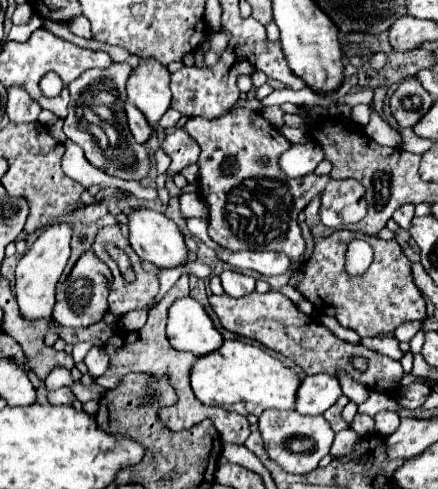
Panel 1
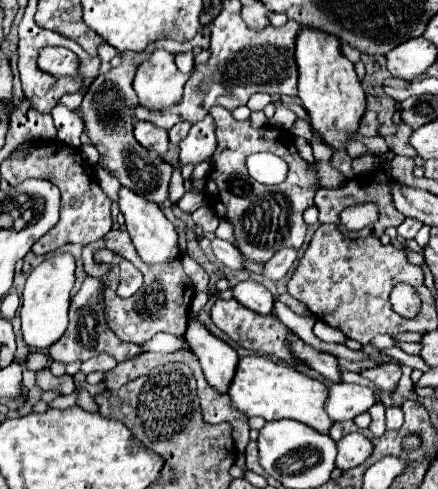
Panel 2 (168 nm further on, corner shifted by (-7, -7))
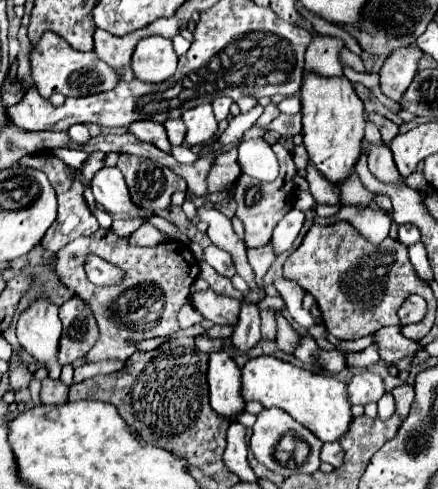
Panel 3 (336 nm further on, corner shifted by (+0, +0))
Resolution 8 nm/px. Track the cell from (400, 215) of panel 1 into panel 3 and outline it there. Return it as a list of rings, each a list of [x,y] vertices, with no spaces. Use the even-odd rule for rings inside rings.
[[[400,225],[398,241],[404,245],[412,245],[412,243],[420,241],[420,231],[416,229],[416,225]]]

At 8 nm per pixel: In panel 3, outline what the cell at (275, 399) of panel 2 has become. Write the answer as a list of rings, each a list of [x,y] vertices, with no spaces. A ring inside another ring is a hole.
[[[260,355],[254,359],[248,359],[248,363],[242,367],[242,397],[244,401],[258,401],[264,409],[278,407],[286,413],[290,413],[298,423],[302,423],[306,429],[310,429],[320,441],[338,441],[342,433],[348,431],[348,423],[352,421],[350,403],[346,397],[346,387],[342,381],[336,381],[330,375],[320,375],[302,367],[296,367],[292,363],[280,361],[270,355]]]

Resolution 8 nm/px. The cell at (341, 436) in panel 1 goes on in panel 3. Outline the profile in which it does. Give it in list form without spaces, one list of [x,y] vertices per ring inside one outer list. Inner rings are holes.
[[[332,441],[332,443],[324,443],[322,447],[322,461],[330,463],[332,467],[340,467],[342,461],[344,461],[344,449],[338,441]]]

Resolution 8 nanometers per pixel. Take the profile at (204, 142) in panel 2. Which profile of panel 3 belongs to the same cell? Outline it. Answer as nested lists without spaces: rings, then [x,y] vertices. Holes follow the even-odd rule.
[[[198,105],[190,111],[182,113],[182,121],[186,123],[186,137],[184,143],[206,143],[218,131],[218,121],[214,119],[212,105]]]

